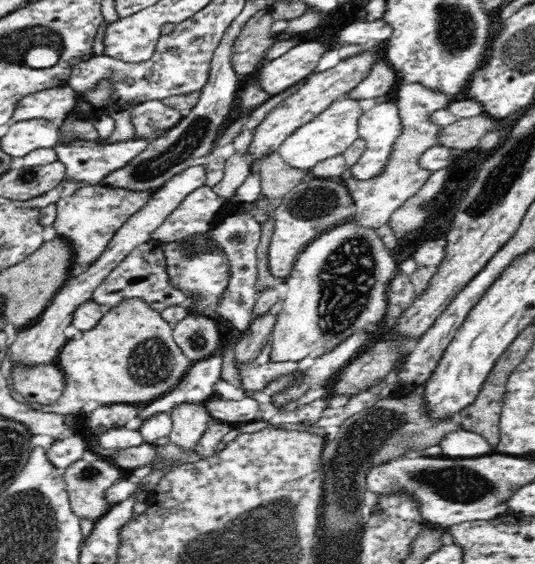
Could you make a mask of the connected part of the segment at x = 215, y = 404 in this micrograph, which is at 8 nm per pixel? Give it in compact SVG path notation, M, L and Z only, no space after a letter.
M212 396L204 405L213 421L240 425L246 422L262 420L258 401L255 399L245 398L234 401Z

